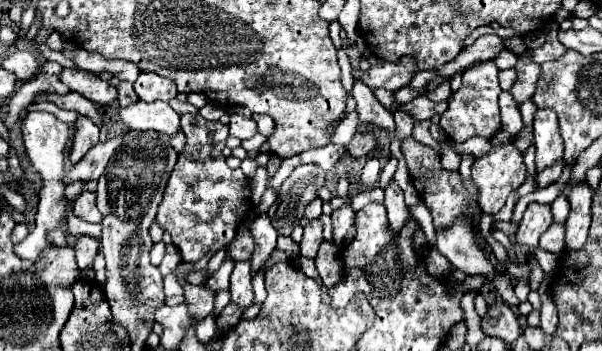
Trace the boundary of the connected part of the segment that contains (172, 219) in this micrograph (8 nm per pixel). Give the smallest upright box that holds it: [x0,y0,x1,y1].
[156,115,250,263]

